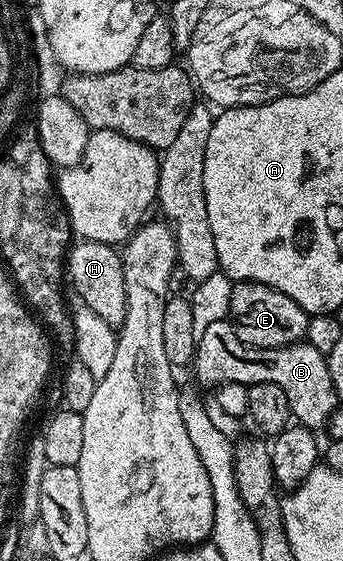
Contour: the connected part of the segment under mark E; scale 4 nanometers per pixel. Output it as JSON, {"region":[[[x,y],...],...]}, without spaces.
{"region":[[[238,281],[231,289],[229,318],[238,328],[240,341],[256,348],[280,348],[301,343],[310,331],[312,317],[292,297],[280,293],[263,283]]]}

